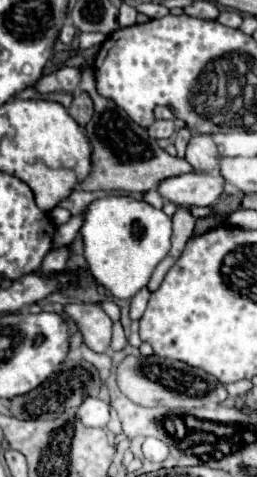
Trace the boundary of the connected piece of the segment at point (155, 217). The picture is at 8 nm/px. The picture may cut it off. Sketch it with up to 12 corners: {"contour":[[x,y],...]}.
{"contour":[[106,196],[80,234],[94,280],[132,298],[168,254],[172,220]]}

